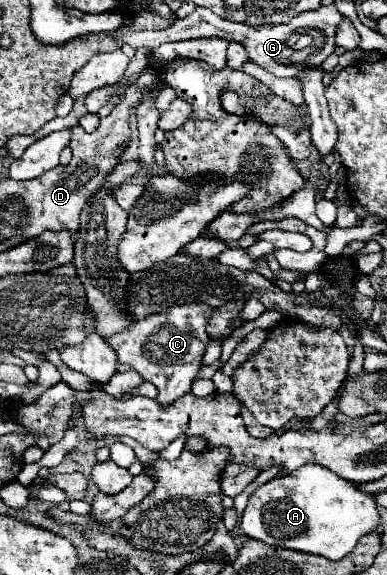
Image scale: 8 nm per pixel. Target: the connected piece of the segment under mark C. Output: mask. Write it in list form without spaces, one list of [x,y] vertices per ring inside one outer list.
[[[197,302],[171,306],[163,312],[145,316],[141,322],[131,324],[127,332],[119,332],[119,336],[111,336],[111,340],[105,342],[115,350],[119,362],[129,364],[147,382],[157,386],[157,400],[165,406],[171,404],[175,398],[187,394],[197,372],[201,370],[205,348],[211,342],[211,338],[207,336],[211,312],[215,312],[215,308]]]

